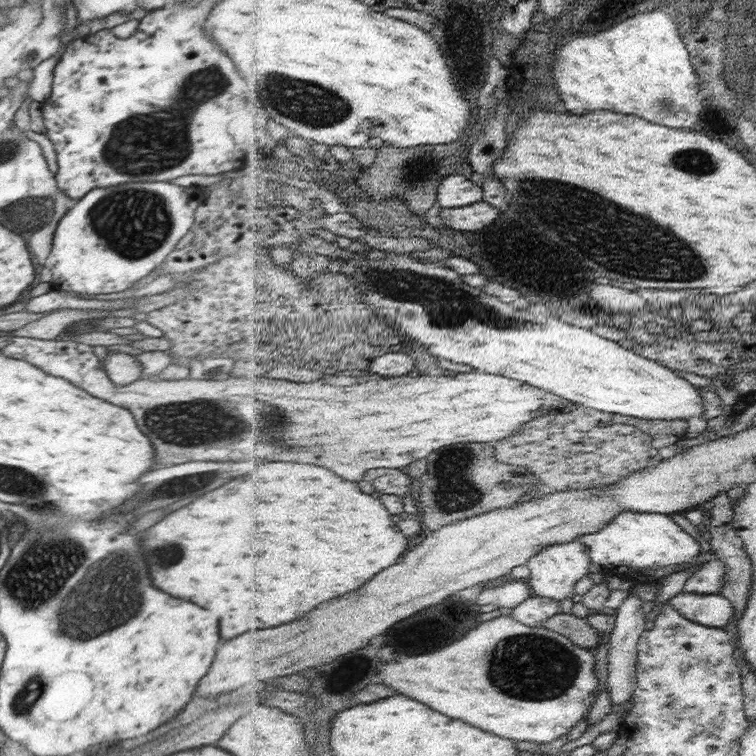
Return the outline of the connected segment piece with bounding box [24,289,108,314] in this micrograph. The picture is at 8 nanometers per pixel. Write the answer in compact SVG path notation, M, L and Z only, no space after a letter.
M51 290L38 297L33 297L26 303L24 312L29 313L48 313L58 309L75 309L82 311L98 310L98 308L108 308L108 302L101 302L99 299L86 299L70 294L62 294L60 290Z

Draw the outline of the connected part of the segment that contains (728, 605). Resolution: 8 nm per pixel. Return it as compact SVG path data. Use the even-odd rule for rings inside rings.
M683 591L668 601L690 620L709 627L726 628L734 616L732 603L719 592L698 594Z

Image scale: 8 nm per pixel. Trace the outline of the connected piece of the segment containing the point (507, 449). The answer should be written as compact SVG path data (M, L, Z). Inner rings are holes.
M578 406L574 412L548 414L533 418L520 430L504 440L495 442L500 462L527 466L548 489L555 492L567 490L586 490L595 486L616 484L630 478L635 472L662 464L664 458L660 448L654 446L653 434L639 426L628 424L612 424L612 413L604 412L588 406Z

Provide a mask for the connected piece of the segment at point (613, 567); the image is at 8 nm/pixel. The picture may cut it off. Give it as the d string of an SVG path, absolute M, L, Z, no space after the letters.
M628 509L621 512L614 520L610 521L600 532L596 534L588 534L584 536L583 541L591 550L593 562L601 565L606 571L610 570L613 574L623 576L623 574L638 574L638 571L644 572L648 568L666 568L666 566L674 566L674 564L688 564L689 562L701 561L698 556L700 552L700 543L692 537L690 532L686 532L672 515L659 512L638 512Z

